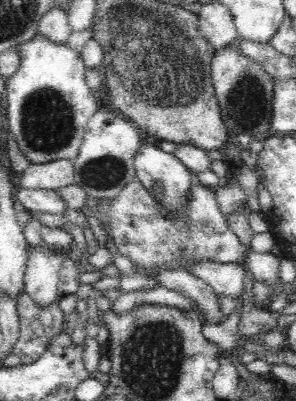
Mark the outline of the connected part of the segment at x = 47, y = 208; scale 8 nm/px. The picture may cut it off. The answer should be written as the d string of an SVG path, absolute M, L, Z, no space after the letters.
M16 190L16 200L28 212L47 212L47 214L62 214L67 209L65 201L53 190Z

